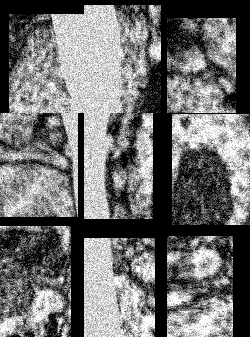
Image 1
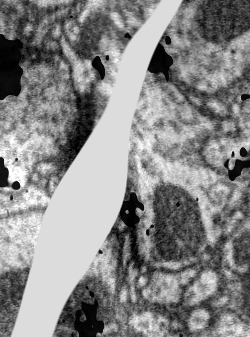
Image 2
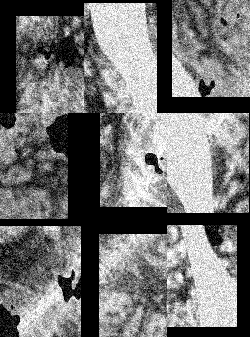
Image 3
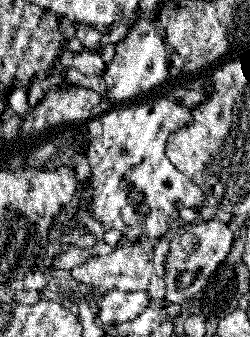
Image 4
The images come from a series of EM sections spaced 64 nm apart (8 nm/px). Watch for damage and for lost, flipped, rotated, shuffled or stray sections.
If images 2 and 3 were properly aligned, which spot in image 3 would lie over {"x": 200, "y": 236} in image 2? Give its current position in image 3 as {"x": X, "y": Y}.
{"x": 220, "y": 191}

